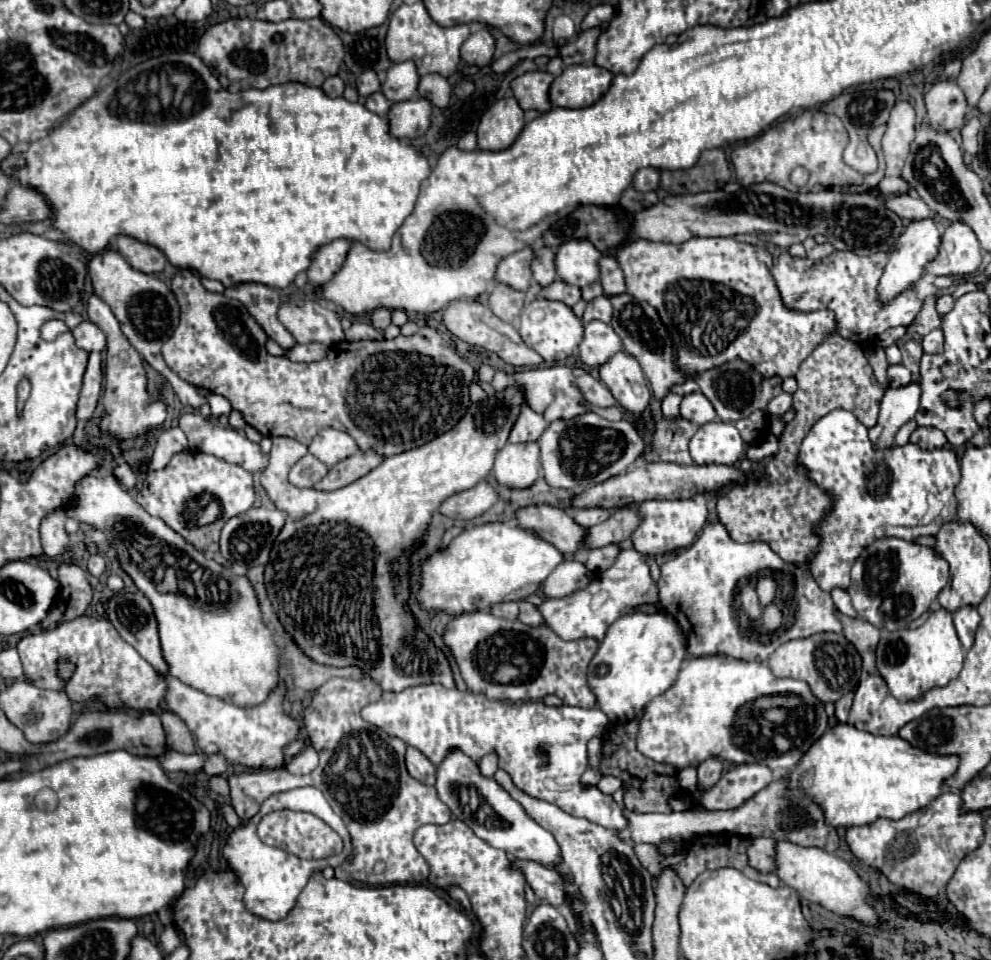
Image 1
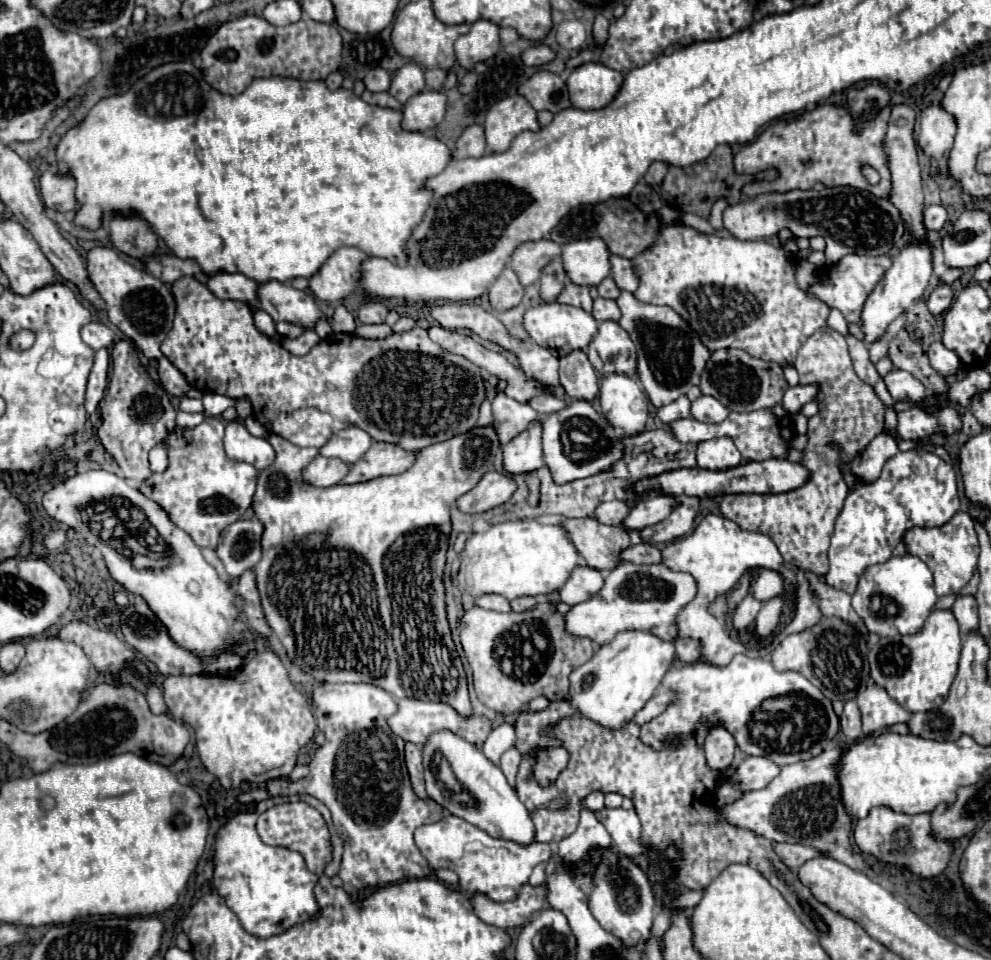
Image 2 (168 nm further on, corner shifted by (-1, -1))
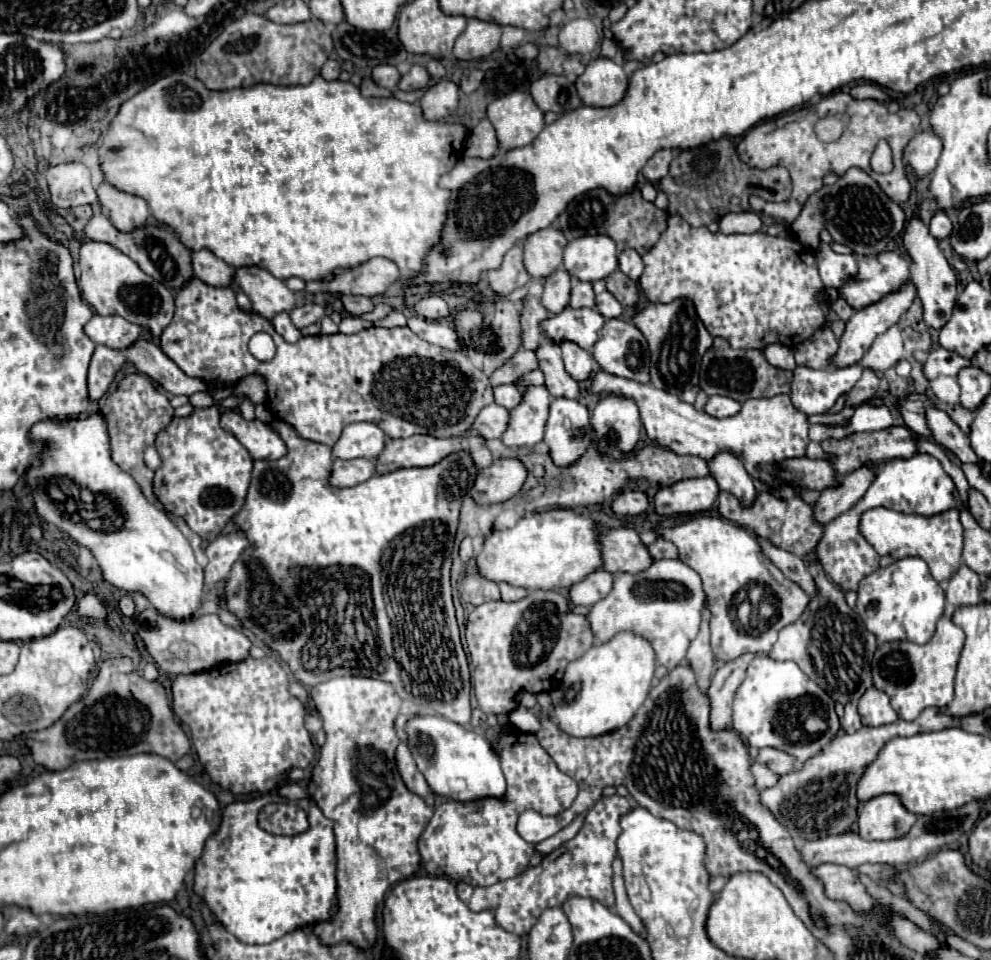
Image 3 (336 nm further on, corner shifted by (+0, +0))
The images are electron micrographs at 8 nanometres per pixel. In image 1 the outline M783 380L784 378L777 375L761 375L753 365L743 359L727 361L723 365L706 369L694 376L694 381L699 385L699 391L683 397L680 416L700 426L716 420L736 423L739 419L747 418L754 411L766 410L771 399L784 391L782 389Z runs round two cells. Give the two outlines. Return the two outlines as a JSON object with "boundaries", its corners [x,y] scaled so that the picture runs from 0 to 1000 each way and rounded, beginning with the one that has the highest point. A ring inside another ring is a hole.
{"boundaries":[[[[747,373],[734,376],[718,384],[712,384],[700,392],[700,397],[705,401],[707,409],[712,411],[719,421],[725,438],[733,441],[743,441],[746,436],[754,435],[761,428],[773,427],[778,416],[791,407],[789,405],[790,396],[791,394],[784,391],[768,391],[760,380]]],[[[707,406],[700,407],[696,411],[691,411],[686,422],[687,434],[703,441],[703,443],[712,443],[717,439],[725,438],[725,432],[716,416],[707,409]]]]}

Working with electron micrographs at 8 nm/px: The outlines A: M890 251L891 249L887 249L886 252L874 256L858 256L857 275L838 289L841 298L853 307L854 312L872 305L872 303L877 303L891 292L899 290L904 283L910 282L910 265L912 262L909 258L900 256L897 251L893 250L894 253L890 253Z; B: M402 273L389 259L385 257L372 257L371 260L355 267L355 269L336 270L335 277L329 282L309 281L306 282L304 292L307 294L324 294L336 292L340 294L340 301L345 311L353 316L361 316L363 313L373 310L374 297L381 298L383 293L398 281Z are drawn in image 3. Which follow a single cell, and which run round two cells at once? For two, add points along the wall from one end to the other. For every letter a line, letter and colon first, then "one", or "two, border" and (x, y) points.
A: one
B: two, border (340, 294), (350, 293), (372, 298)

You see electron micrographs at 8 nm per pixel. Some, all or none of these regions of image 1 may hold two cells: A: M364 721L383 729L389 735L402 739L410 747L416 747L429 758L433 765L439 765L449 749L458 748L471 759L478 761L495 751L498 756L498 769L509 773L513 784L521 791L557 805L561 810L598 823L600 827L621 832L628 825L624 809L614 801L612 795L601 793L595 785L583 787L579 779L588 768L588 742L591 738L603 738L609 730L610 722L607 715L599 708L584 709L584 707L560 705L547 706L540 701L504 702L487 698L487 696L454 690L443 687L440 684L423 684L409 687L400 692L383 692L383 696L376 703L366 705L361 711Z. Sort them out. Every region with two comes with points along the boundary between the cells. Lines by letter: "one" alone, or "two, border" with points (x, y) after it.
A: one

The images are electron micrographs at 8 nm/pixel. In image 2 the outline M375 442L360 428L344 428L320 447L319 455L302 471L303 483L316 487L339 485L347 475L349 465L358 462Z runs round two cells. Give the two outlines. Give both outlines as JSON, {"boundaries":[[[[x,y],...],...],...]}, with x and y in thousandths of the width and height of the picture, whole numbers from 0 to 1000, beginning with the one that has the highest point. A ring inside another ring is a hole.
{"boundaries":[[[[347,446],[333,455],[327,465],[323,466],[322,474],[330,477],[342,477],[348,483],[361,481],[378,460],[363,446]]],[[[319,474],[305,491],[306,503],[319,507],[342,505],[350,495],[352,483],[342,477]]]]}

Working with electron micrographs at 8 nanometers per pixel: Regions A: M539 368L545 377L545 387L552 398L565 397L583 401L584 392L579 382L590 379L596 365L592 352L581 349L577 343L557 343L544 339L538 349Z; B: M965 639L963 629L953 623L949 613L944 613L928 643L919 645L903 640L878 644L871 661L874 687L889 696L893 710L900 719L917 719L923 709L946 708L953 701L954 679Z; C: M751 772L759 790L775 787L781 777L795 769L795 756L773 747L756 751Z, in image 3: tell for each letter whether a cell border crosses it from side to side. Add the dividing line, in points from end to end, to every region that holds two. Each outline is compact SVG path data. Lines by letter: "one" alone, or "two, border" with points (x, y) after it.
A: two, border (559, 344), (558, 347), (563, 366), (566, 372), (578, 382)
B: one
C: two, border (754, 759), (758, 759), (776, 773), (782, 775)

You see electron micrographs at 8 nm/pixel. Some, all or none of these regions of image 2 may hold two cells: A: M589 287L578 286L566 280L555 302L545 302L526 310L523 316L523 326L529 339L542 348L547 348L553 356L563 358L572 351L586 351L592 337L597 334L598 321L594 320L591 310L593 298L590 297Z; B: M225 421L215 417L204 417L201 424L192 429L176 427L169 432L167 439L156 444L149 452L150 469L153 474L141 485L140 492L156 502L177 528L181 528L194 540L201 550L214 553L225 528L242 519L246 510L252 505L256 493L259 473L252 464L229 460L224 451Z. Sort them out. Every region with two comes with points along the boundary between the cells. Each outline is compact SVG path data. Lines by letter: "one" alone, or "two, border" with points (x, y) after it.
A: two, border (556, 301), (581, 307), (590, 313)
B: two, border (167, 439), (167, 467), (164, 471), (153, 473)

